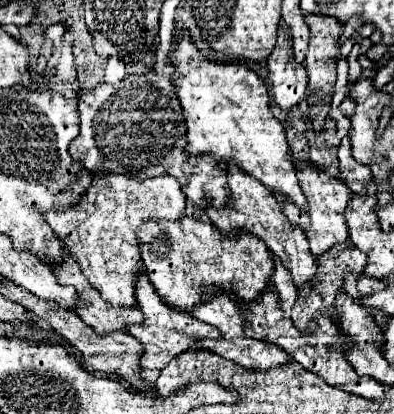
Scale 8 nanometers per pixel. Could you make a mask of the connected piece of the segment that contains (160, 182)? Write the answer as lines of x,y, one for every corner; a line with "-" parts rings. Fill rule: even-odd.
107,175
93,179
79,205
61,211
47,211
45,219
105,301
117,307
137,307
135,283
143,273
137,229
149,219
181,219
185,217
185,205
187,197
173,177
133,181
127,175

